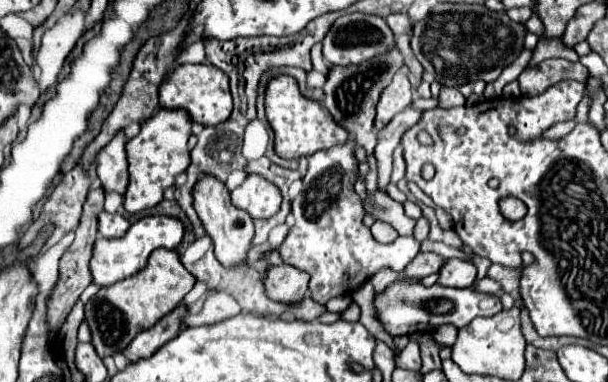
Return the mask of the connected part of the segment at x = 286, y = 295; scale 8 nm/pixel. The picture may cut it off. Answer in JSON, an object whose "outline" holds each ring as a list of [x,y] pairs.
{"outline":[[[274,265],[264,277],[266,295],[280,303],[298,303],[308,291],[308,273],[292,265]]]}

